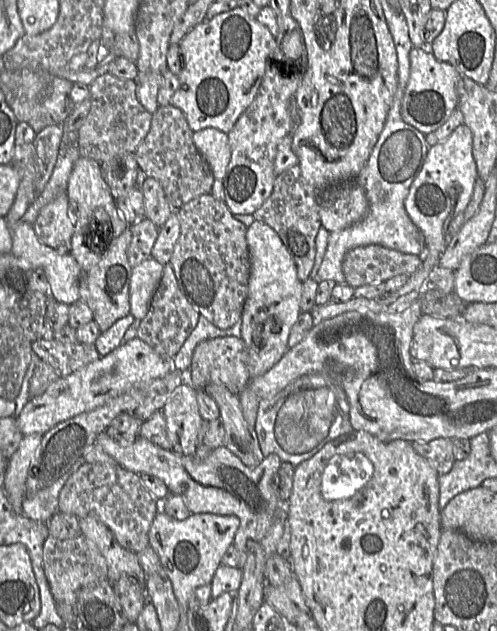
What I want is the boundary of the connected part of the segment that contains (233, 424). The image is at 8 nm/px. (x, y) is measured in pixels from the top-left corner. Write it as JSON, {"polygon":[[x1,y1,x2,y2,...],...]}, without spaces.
{"polygon":[[215,383,208,384,205,391,219,407,219,417,225,429,225,447,246,466,258,466,265,456,260,449,255,428,248,425,243,416,239,396,232,394,224,385]]}

